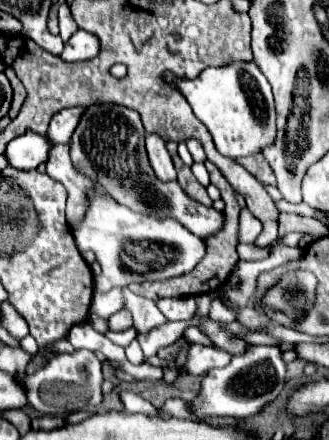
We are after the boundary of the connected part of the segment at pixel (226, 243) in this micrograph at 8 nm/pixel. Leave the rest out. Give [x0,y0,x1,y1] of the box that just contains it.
[128,160,240,300]

